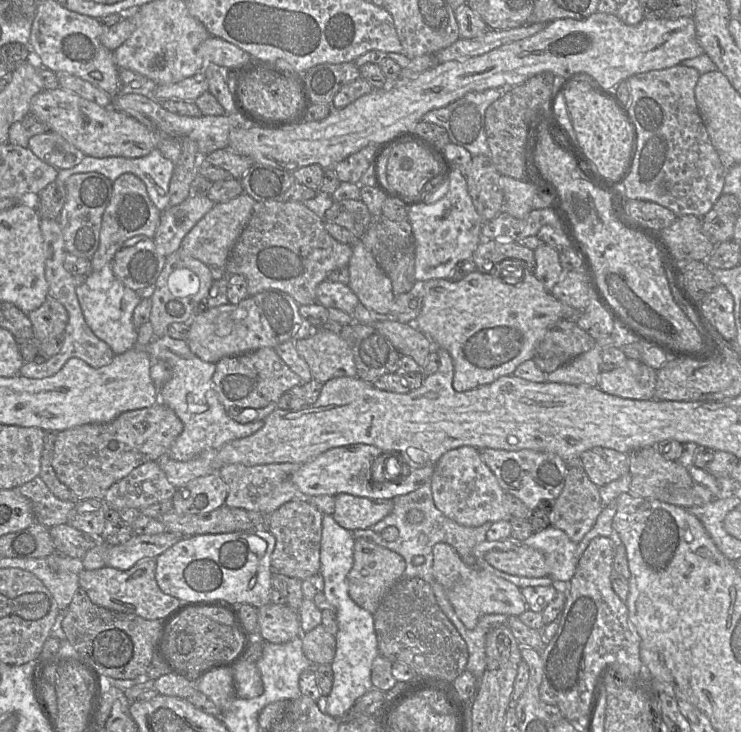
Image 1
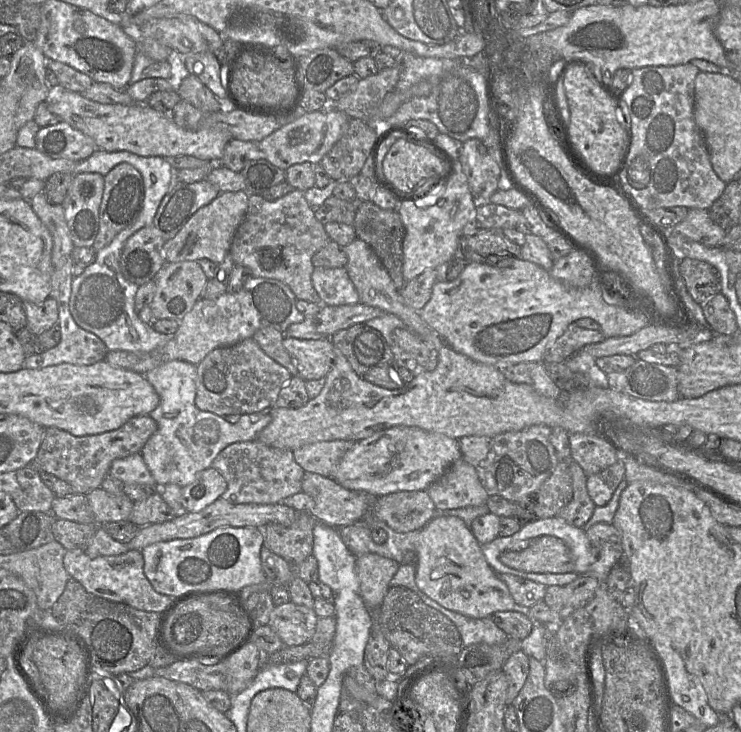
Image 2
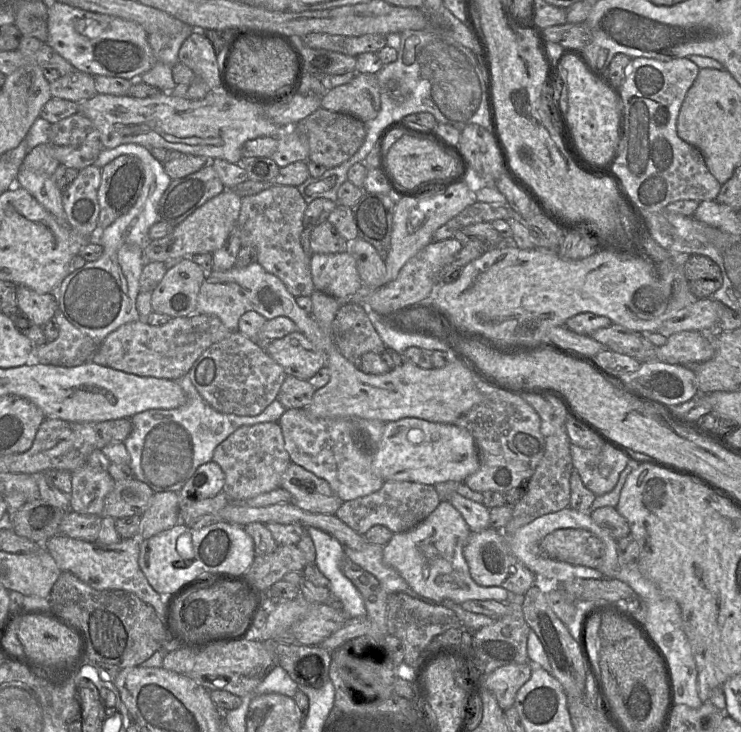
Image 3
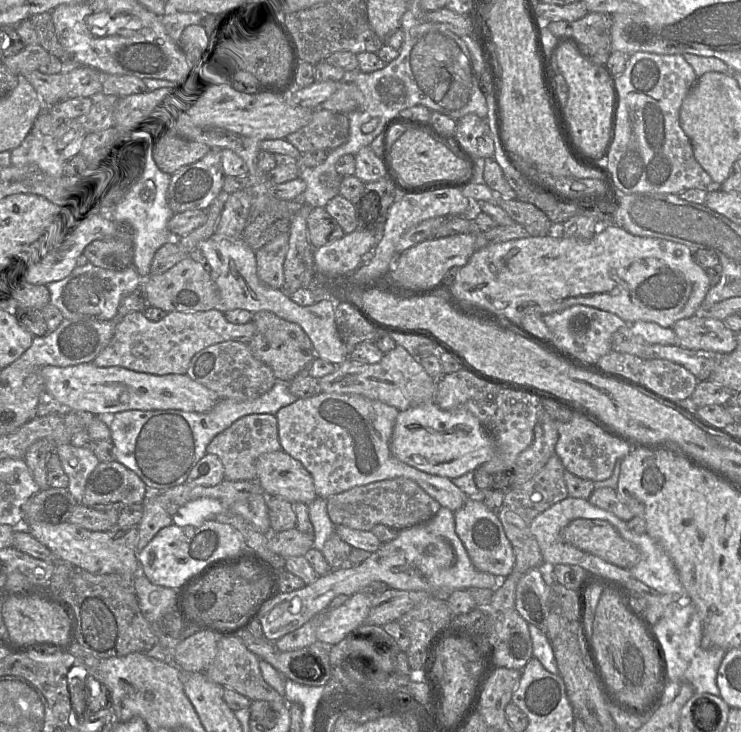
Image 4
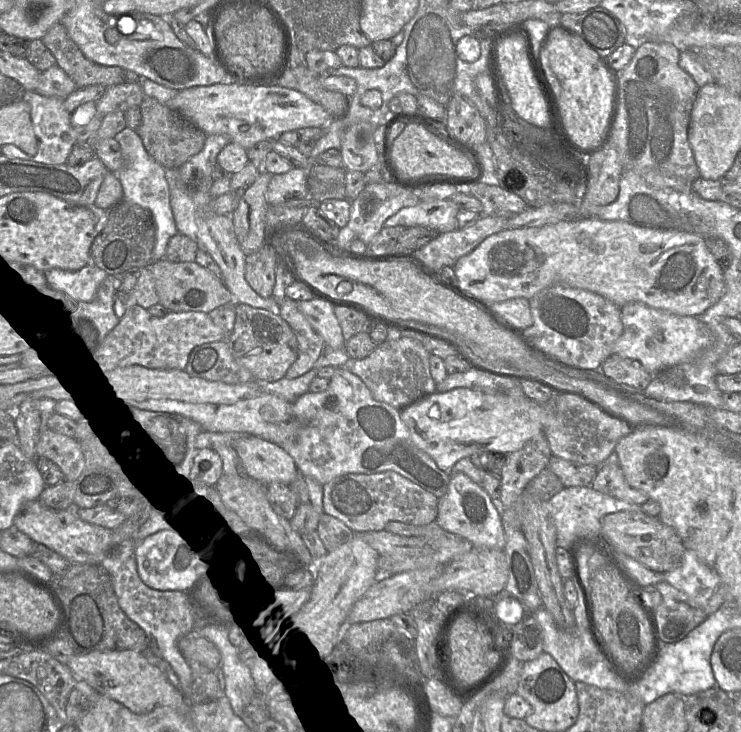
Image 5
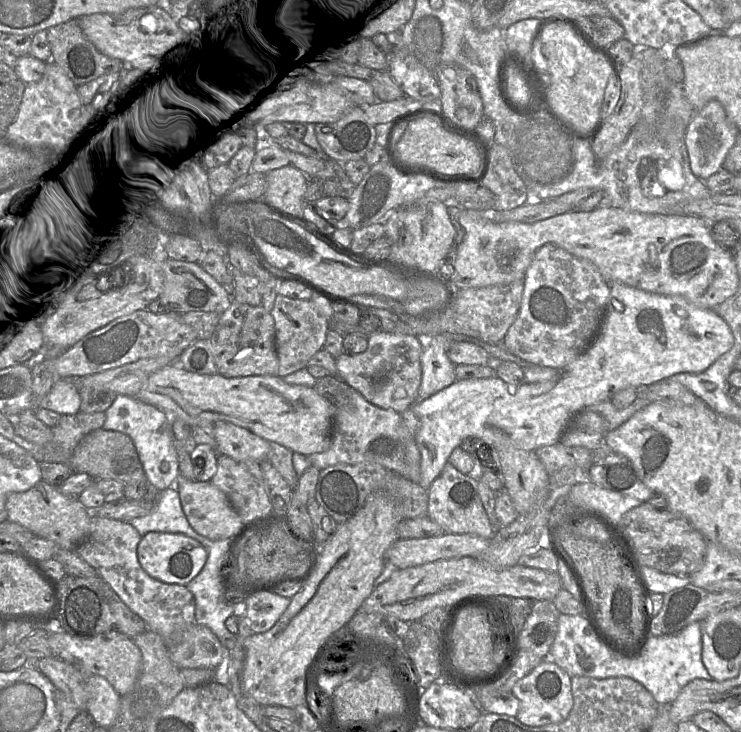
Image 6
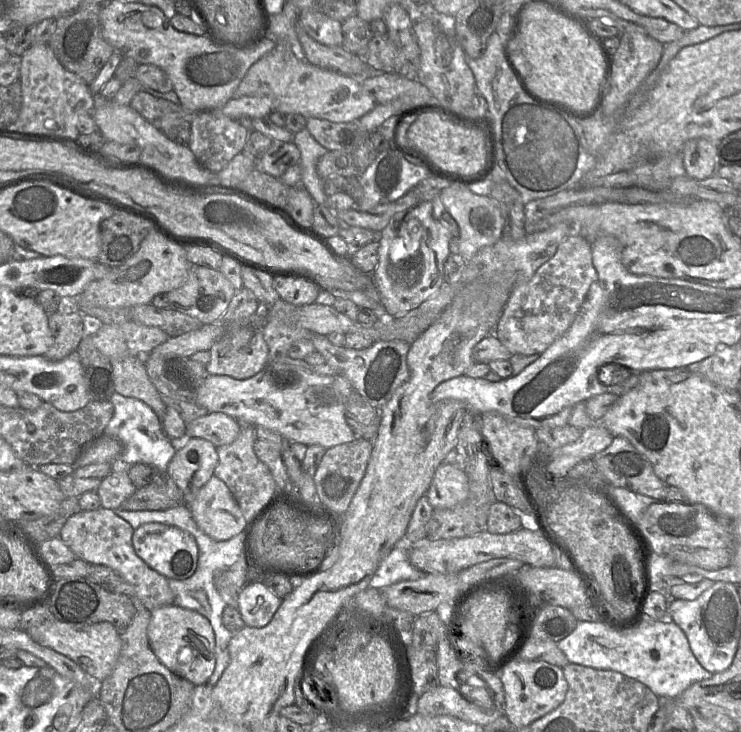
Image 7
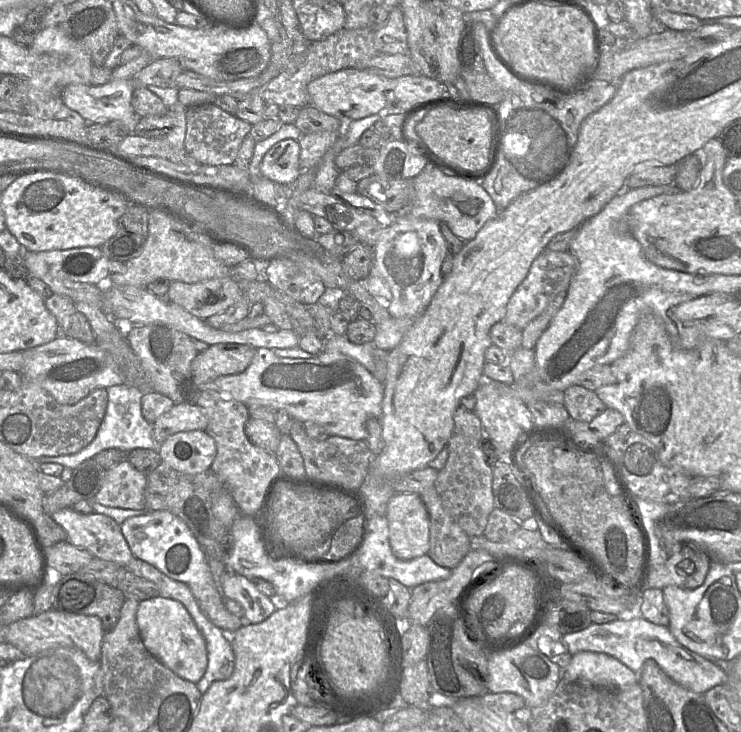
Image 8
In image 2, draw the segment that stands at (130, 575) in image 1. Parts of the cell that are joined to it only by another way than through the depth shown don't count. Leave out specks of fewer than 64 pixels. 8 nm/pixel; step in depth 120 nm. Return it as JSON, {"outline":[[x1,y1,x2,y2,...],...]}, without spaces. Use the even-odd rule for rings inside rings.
{"outline":[[67,550,63,565,70,577,78,581,87,592,108,601,127,604,138,610,159,614,169,608,176,598,154,590,144,574,144,559,138,550,97,558,88,557,82,550]]}

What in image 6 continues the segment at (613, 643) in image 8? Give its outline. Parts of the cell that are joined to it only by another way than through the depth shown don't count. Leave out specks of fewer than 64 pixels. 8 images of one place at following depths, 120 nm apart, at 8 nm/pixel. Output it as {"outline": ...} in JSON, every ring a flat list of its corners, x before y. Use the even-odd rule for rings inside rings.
{"outline":[[560,614,558,631,549,651,549,658,570,677,585,676,595,679,630,678,643,685,659,706,668,706,681,690,694,679,711,680,702,661,701,622,694,622,672,636,651,635,638,658,624,658,614,654,596,637,582,615]]}

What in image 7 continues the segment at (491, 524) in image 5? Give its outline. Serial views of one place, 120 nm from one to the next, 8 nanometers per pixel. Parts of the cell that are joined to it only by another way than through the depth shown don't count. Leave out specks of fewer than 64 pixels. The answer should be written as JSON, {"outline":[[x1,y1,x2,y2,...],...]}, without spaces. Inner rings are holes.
{"outline":[[443,462,435,472,426,496,433,508,447,509,463,502,468,493,467,474,456,464]]}

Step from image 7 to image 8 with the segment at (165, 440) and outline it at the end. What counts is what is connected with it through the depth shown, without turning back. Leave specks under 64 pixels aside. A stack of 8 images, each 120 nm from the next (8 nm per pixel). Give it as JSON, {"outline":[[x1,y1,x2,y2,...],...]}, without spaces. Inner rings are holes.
{"outline":[[128,383,111,386,106,390,108,393,108,405,94,440,78,453,55,457,40,457,35,460,36,462,58,463,66,468,74,469,82,462,110,448,121,449,127,453,137,448,154,449,159,452,160,444,153,439,153,426,142,414,141,399,143,391]]}

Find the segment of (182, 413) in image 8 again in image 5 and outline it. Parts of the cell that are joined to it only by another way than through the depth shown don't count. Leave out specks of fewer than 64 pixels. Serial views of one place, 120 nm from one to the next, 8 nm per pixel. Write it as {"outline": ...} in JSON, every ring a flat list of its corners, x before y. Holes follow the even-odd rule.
{"outline":[[243,435,234,445,246,473,254,480,268,485,273,482,289,485,298,477,294,459,280,446,256,436]]}

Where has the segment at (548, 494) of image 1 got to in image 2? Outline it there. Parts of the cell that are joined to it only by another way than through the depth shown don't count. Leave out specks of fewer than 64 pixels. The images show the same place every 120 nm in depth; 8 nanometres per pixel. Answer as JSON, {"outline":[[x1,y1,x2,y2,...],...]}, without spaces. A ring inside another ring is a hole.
{"outline":[[537,424,520,431,495,436,465,436,459,445,462,458,477,472,489,496,502,496,517,503,535,495,557,465,555,449,550,442,551,427]]}

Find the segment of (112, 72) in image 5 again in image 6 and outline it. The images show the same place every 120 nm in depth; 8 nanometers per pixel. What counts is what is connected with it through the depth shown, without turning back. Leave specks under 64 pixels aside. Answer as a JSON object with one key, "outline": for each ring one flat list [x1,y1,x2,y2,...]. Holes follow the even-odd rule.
{"outline":[[78,19,53,26,47,31,52,53,51,60,66,73,76,86,90,82,105,74,121,73,126,67,120,60,99,52,83,33]]}

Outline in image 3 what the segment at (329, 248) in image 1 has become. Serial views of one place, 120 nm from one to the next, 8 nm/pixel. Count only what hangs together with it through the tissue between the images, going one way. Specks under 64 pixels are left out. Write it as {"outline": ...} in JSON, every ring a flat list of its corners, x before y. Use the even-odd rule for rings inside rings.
{"outline":[[274,185,256,195,242,198,237,220,241,246,254,247,257,262,266,272,278,277,294,297,310,297,315,290,310,271,311,256,301,245,306,207,297,187]]}

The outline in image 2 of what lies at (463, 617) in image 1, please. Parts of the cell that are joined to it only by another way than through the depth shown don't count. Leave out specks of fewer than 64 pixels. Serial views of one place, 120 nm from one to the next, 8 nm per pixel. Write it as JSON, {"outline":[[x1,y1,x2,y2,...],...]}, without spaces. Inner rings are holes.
{"outline":[[435,516,419,530,416,542,417,564,415,581,418,588,446,609,465,616,481,619,491,617,499,611,520,609,503,582,488,564,471,528,457,516]]}

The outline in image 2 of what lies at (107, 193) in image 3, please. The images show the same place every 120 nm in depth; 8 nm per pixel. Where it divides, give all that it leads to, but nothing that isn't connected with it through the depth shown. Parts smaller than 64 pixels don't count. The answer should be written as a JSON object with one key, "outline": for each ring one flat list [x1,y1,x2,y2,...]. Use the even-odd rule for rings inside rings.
{"outline":[[129,163,118,164,104,176,99,231,92,246,96,252,109,245,117,234,138,220,143,209,144,193,144,182,141,173]]}

